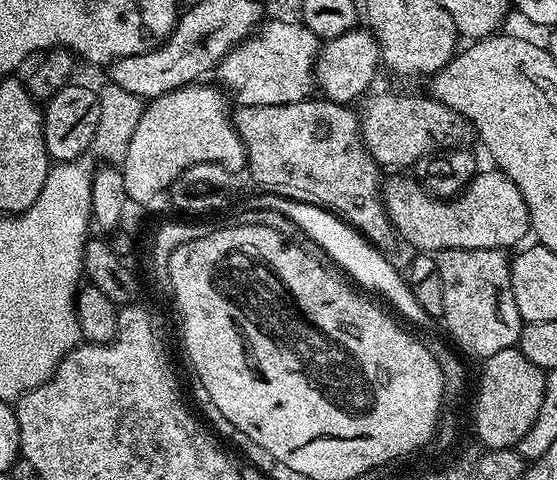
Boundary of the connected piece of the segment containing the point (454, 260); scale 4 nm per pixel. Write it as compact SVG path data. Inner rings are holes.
M449 248L436 258L443 282L443 323L453 335L452 343L466 357L480 358L514 347L521 339L523 321L511 294L510 257L500 248Z

